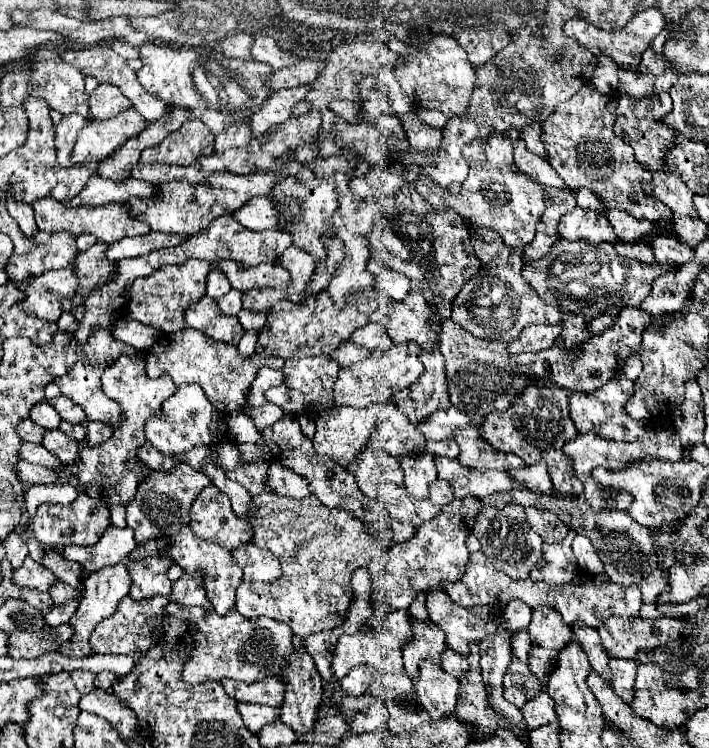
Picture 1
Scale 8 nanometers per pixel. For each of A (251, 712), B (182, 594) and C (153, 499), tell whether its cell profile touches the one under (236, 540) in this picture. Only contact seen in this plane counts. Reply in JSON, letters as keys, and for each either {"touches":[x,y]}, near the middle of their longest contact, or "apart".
{"A":"apart","B":"apart","C":{"touches":[193,502]}}

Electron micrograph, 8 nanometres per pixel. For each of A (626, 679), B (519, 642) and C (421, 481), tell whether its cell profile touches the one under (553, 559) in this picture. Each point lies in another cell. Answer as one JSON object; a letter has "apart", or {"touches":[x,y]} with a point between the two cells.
{"A":"apart","B":"apart","C":"apart"}

